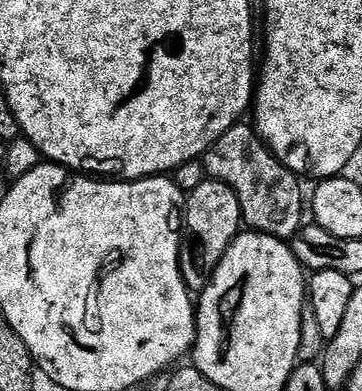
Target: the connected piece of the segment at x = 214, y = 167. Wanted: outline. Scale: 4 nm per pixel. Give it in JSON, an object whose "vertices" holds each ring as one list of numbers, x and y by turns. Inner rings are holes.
{"vertices":[[239,123,232,126,206,150,205,176,222,181,231,189,240,205,242,220,251,230,283,239,293,238,304,221,304,201,298,198,299,178,275,160,251,126,247,125]]}

